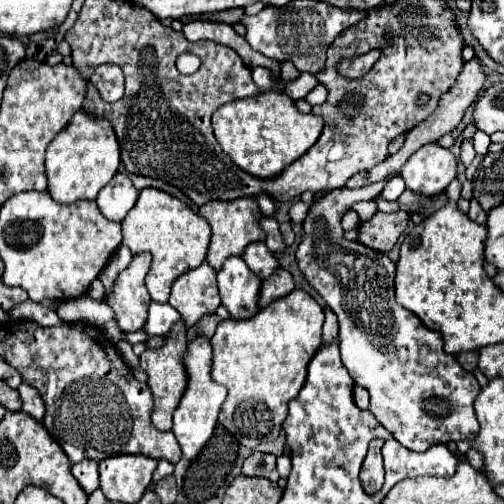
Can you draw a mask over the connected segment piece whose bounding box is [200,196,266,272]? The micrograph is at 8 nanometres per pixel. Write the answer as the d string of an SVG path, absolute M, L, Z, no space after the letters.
M244 196L244 198L238 198L238 200L212 200L208 204L204 204L200 208L200 214L208 220L208 224L212 226L212 240L210 240L210 248L208 248L208 256L206 256L206 262L218 272L218 268L222 268L224 260L230 258L230 256L242 256L242 252L246 250L246 246L250 242L264 241L266 238L265 232L260 228L258 224L258 216L260 214L260 208L256 204L254 198L250 196Z

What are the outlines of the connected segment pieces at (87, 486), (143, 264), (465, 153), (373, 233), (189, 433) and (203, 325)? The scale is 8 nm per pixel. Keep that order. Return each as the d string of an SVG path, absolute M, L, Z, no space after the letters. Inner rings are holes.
M82 460L72 466L72 474L86 494L92 494L98 488L98 462Z
M136 254L130 266L118 276L114 292L108 300L110 308L116 312L116 322L124 332L136 332L146 322L146 308L150 304L150 294L144 286L144 278L150 270L150 254Z
M464 140L462 146L460 146L460 160L464 166L468 166L472 160L474 160L476 152L474 152L474 146L472 146L472 140Z
M378 212L370 222L364 222L360 226L358 240L370 248L376 248L378 252L388 252L396 244L402 230L406 228L406 222L408 222L406 212L392 214Z
M198 336L196 340L192 340L188 344L186 370L188 370L190 382L188 382L188 388L182 396L180 406L174 412L174 428L172 428L172 432L176 434L176 440L182 448L182 454L188 460L194 460L200 454L200 450L204 448L204 444L212 438L220 406L226 400L226 388L218 386L210 380L210 360L212 360L212 348L204 336Z
M206 314L203 318L198 322L198 328L188 328L188 340L192 340L196 334L203 334L210 339L220 322L220 318L216 316L216 314Z

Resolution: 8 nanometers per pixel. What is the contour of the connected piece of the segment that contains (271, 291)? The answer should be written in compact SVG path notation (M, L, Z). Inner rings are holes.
M278 268L268 280L262 282L258 306L264 308L272 300L278 300L278 298L288 296L292 290L294 290L294 278L292 278L292 274L288 270L284 270L284 268Z

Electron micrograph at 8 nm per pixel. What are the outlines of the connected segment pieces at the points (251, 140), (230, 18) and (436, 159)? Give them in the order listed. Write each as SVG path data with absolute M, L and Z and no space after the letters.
M264 92L264 94L242 98L242 100L232 100L224 106L220 106L212 114L212 126L214 126L214 136L216 136L218 144L232 158L232 162L238 168L242 168L244 172L248 172L248 174L252 174L260 180L266 180L266 178L278 176L288 164L296 162L302 154L306 154L314 146L314 142L318 140L324 122L322 122L320 116L302 114L294 106L294 100L288 98L286 94L282 94L282 92Z
M232 8L232 10L226 10L226 12L210 14L206 18L208 20L216 20L216 22L226 22L226 24L236 24L236 22L240 22L242 16L244 16L244 10L242 8Z
M426 144L410 156L400 176L408 190L422 196L436 196L456 178L456 166L458 162L450 150L438 144Z

